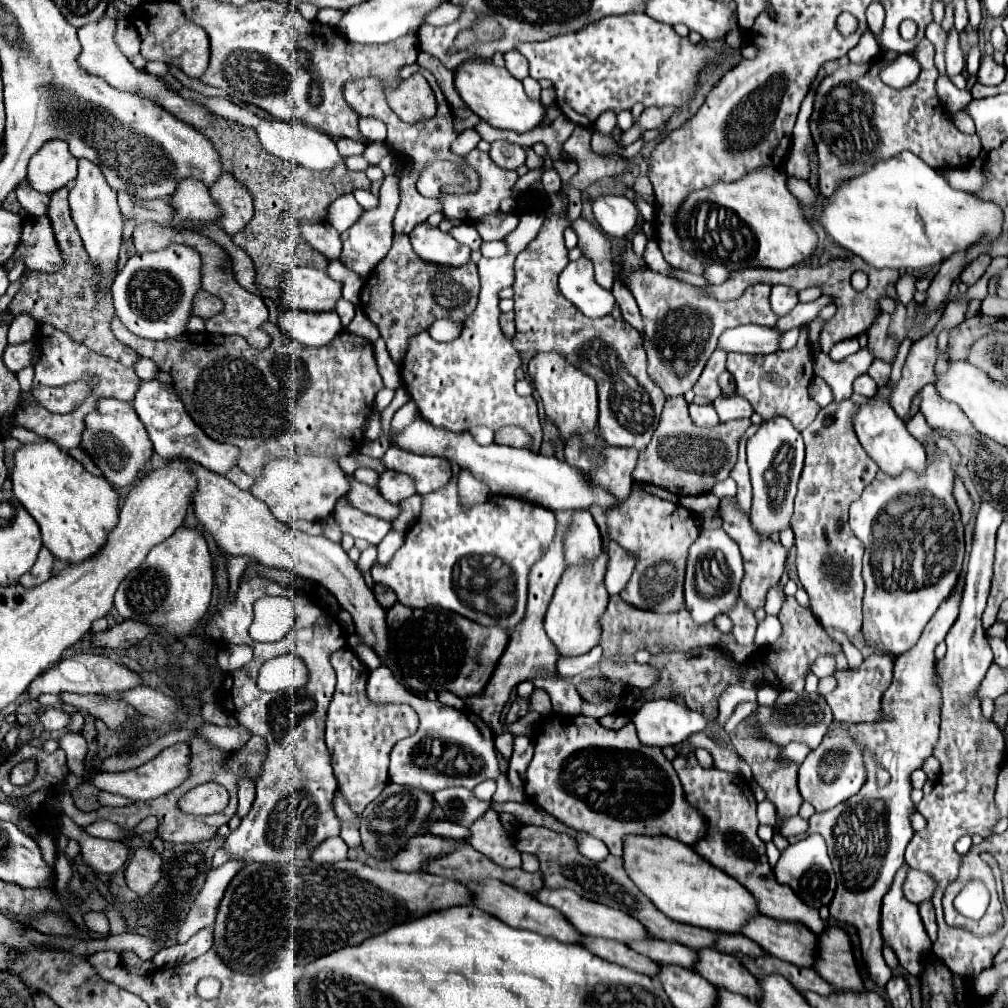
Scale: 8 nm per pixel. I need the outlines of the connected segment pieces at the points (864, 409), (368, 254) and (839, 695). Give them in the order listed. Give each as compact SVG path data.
M873 398L873 402L863 404L853 418L853 426L855 426L855 434L861 442L861 446L869 454L869 458L887 476L899 476L903 470L923 472L927 468L927 458L925 458L923 444L907 432L905 422L891 410L889 404L879 402L875 398Z
M387 176L381 184L381 194L379 194L379 206L375 210L365 212L365 216L361 216L361 220L349 228L349 232L341 234L341 242L343 242L343 252L341 252L341 262L357 272L359 276L367 276L391 250L391 240L393 240L393 216L399 204L399 178L397 176Z
M871 654L857 670L849 668L845 672L835 672L833 676L837 678L837 688L831 694L827 694L825 700L831 706L835 720L857 724L857 722L877 722L883 718L881 698L893 680L893 658L889 654Z

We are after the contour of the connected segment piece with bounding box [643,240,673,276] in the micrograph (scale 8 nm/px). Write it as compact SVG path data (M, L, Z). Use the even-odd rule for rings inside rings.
M649 240L649 242L647 242L643 260L645 260L645 264L647 264L653 272L663 274L663 276L673 276L673 268L671 268L671 266L665 262L665 258L661 256L661 250L657 248L657 242L655 242L655 240Z

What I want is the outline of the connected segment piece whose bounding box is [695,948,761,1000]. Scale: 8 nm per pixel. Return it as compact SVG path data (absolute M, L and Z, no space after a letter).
M703 948L697 952L695 972L699 972L717 988L747 996L749 1000L757 1000L757 996L761 996L759 980L753 980L751 972L733 954L717 952L715 948Z

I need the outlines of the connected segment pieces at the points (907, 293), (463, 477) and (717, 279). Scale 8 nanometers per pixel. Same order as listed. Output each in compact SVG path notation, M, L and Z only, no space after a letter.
M905 274L905 276L899 278L899 282L897 282L897 296L899 296L899 300L901 300L903 304L907 304L907 302L913 300L913 294L915 294L915 278L909 276L909 274Z
M463 470L459 474L459 492L461 492L461 502L465 506L471 506L471 504L477 504L481 500L487 500L489 498L489 486L479 482L471 472Z
M711 264L705 270L703 277L711 284L719 285L726 281L731 272L722 264Z

